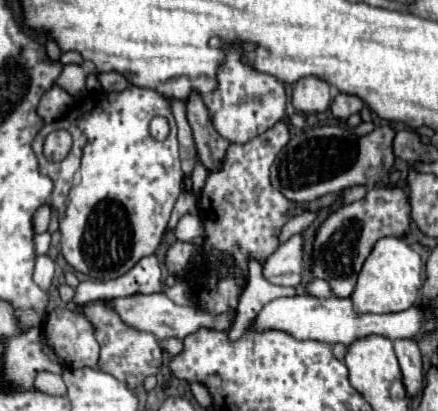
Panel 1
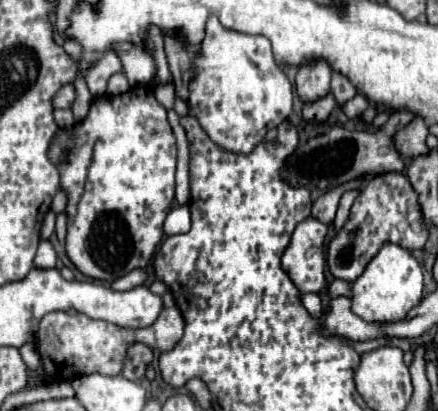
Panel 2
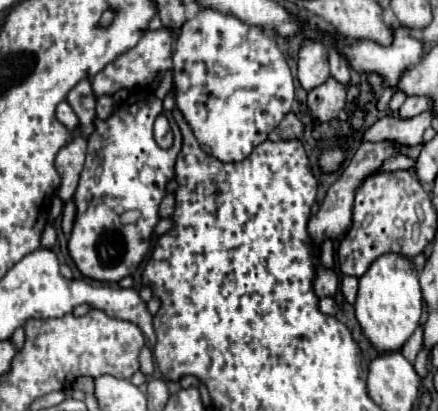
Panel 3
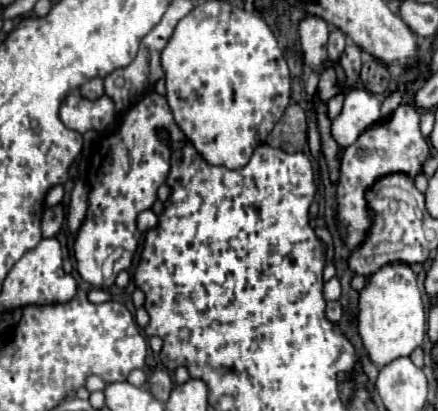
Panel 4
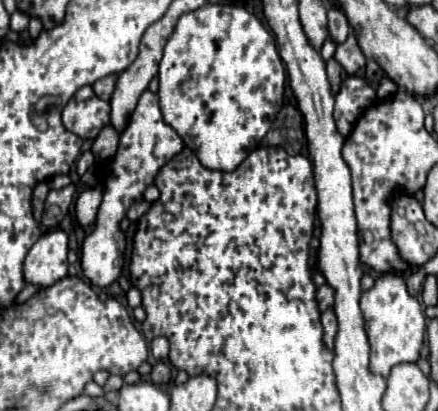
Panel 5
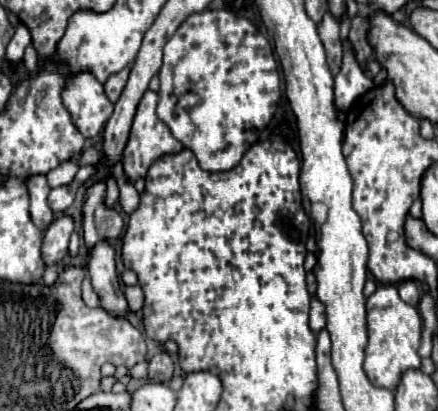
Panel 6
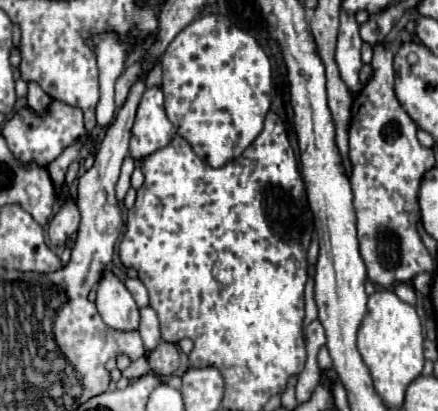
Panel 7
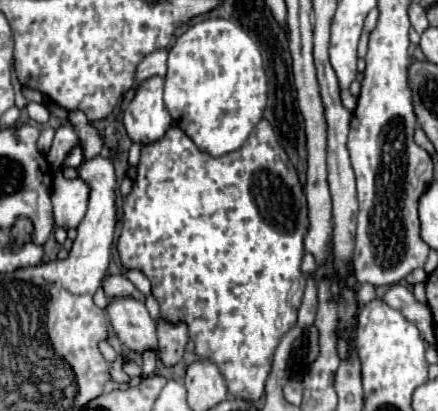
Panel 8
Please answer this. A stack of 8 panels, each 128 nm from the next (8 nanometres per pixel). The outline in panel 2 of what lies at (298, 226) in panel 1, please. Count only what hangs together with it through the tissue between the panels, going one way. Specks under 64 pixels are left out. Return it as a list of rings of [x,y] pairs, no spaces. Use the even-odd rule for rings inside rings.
[[[344,184],[344,186],[336,186],[336,188],[332,188],[332,190],[328,190],[328,192],[324,192],[314,204],[312,204],[312,218],[316,218],[316,220],[320,220],[320,222],[324,222],[324,224],[330,224],[332,220],[334,220],[334,216],[336,216],[336,208],[338,208],[338,200],[340,200],[340,196],[346,192],[346,190],[350,190],[350,188],[354,188],[354,184]]]

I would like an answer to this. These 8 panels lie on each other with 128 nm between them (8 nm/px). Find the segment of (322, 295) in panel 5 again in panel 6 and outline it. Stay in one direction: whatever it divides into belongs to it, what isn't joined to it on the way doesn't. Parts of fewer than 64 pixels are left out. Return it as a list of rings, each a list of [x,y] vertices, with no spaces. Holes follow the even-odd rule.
[[[312,296],[312,310],[310,310],[310,328],[314,332],[320,332],[326,326],[326,314],[324,314],[324,304]]]

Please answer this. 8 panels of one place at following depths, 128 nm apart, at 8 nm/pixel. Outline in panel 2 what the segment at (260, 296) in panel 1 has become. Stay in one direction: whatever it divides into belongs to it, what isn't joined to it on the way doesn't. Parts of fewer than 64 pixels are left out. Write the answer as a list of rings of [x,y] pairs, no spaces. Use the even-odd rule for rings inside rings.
[[[300,294],[300,302],[308,308],[308,312],[312,316],[320,316],[324,312],[324,306],[322,306],[322,300],[318,294]]]

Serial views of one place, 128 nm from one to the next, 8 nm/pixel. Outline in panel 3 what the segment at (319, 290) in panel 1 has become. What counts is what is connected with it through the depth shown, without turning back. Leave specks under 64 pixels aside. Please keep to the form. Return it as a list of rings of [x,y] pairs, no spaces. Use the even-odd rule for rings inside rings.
[[[344,276],[344,278],[342,278],[342,284],[340,284],[340,292],[344,294],[344,298],[346,298],[350,304],[354,304],[356,292],[358,292],[358,278],[354,278],[354,276]]]

